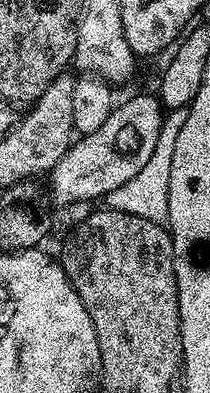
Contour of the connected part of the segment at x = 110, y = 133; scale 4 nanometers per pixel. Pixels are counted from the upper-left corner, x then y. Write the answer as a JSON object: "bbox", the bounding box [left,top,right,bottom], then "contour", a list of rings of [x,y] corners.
{"bbox":[49,95,165,204],"contour":[[[158,95],[131,96],[127,101],[116,103],[111,109],[109,118],[93,134],[79,136],[72,143],[70,150],[57,162],[57,166],[49,173],[51,188],[49,184],[49,196],[52,201],[59,204],[79,204],[82,200],[102,201],[110,192],[117,190],[117,186],[125,186],[129,178],[134,178],[139,171],[144,169],[145,162],[153,155],[157,140],[161,135],[161,128],[165,117],[165,109],[159,102]]]}

